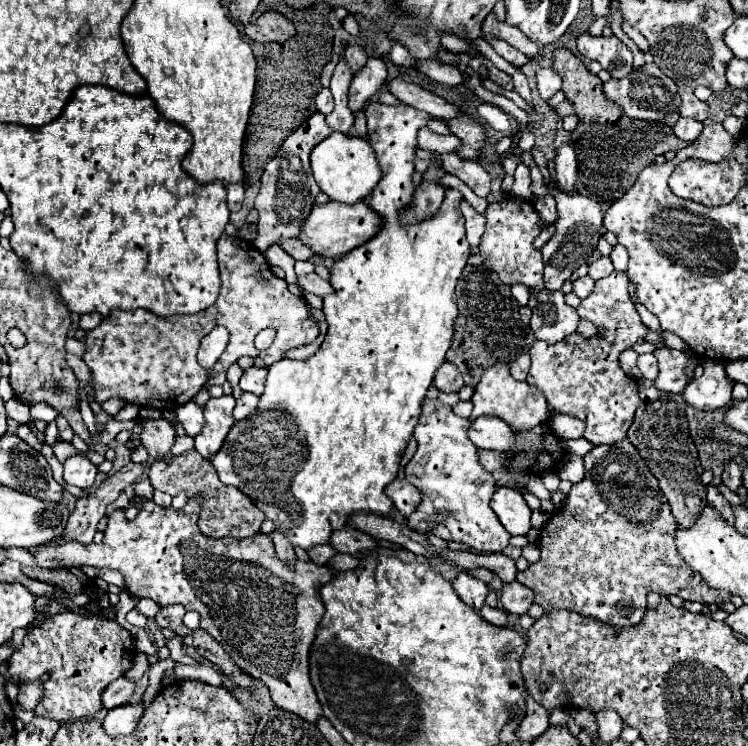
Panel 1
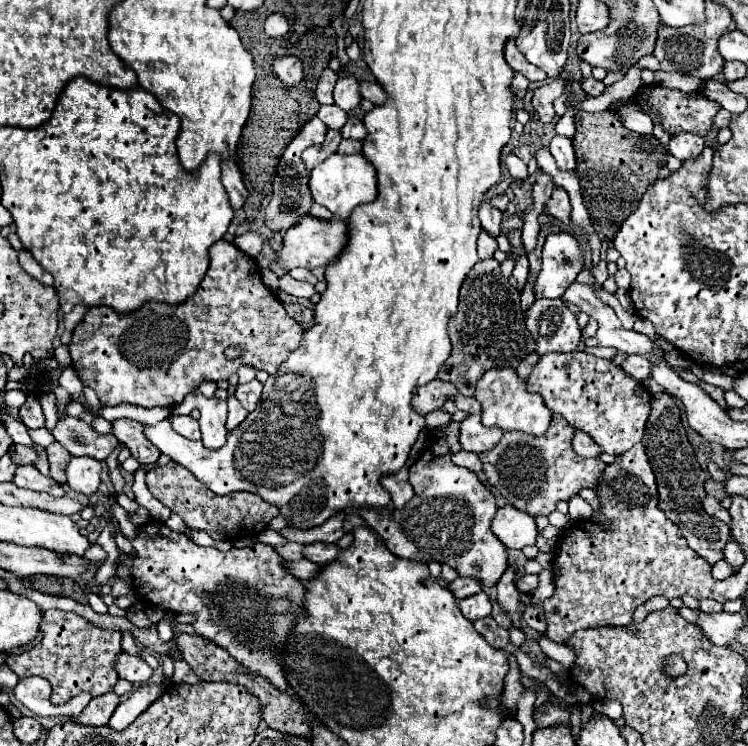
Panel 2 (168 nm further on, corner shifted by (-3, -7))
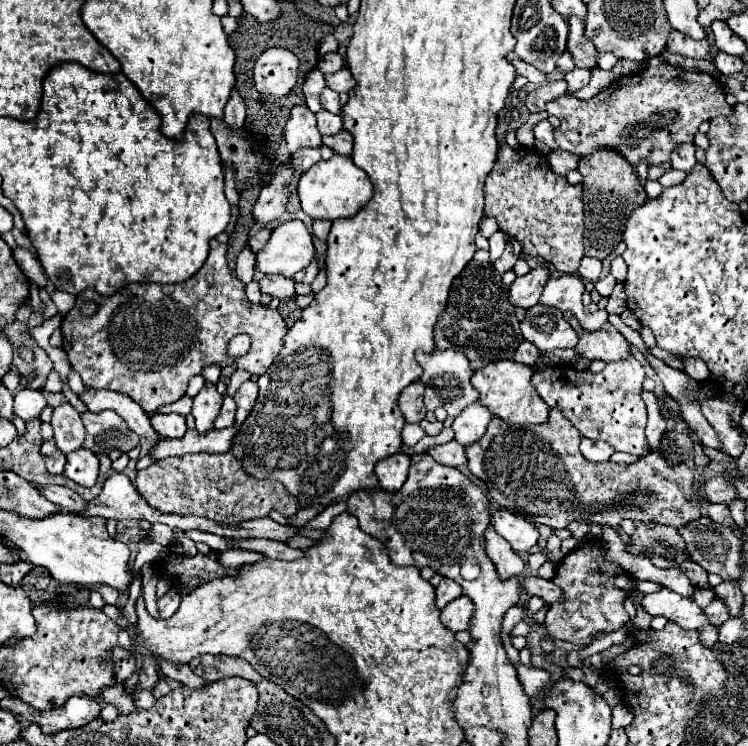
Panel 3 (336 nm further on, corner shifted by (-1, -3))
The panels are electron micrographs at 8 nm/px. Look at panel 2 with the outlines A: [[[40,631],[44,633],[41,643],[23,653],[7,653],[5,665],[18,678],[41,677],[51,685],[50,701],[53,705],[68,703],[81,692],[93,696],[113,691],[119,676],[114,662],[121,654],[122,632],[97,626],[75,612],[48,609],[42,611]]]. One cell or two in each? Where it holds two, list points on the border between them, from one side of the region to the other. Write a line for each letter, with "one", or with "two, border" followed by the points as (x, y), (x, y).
A: one

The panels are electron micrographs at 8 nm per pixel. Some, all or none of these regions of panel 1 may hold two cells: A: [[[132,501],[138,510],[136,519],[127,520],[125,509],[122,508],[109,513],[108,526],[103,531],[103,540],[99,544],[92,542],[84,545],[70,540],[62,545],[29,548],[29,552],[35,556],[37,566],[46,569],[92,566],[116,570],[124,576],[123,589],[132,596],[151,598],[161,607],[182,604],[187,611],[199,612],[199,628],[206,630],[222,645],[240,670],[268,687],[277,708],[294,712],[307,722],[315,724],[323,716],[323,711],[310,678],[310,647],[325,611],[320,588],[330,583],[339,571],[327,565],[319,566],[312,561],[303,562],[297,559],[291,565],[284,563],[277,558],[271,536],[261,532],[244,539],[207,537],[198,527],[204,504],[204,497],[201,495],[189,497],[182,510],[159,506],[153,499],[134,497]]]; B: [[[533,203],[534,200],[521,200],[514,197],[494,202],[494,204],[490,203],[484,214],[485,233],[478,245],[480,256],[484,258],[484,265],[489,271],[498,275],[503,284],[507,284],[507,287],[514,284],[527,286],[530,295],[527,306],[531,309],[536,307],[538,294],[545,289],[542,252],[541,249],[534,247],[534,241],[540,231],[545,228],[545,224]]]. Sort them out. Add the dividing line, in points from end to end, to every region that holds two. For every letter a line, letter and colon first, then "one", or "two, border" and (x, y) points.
A: one
B: one

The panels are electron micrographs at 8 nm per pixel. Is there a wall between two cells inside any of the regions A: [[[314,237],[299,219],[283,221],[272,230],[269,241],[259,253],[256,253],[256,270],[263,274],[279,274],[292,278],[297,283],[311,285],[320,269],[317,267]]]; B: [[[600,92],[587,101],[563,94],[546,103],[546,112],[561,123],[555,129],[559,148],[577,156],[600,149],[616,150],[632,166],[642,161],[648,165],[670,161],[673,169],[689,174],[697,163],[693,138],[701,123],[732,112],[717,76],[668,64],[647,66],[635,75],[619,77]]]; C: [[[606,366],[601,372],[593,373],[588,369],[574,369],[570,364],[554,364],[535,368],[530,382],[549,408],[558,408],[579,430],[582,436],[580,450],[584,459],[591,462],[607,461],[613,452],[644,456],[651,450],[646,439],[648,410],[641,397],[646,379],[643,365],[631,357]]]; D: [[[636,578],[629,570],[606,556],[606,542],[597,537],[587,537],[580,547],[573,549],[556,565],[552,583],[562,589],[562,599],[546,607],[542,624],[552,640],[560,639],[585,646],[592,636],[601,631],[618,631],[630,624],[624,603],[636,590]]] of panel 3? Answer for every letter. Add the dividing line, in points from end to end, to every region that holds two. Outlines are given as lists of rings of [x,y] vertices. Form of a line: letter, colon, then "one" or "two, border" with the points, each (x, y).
A: two, border (315, 259), (303, 268), (291, 277)
B: two, border (692, 142), (680, 142), (669, 154), (670, 160)
C: two, border (582, 437), (587, 436), (604, 440), (614, 451)
D: one

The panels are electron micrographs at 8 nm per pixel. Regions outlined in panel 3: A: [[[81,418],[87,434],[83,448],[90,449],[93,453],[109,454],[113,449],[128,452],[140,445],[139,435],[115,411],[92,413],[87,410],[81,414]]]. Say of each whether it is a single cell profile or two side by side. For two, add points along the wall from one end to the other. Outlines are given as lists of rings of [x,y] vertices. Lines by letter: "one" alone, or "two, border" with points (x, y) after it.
A: one

